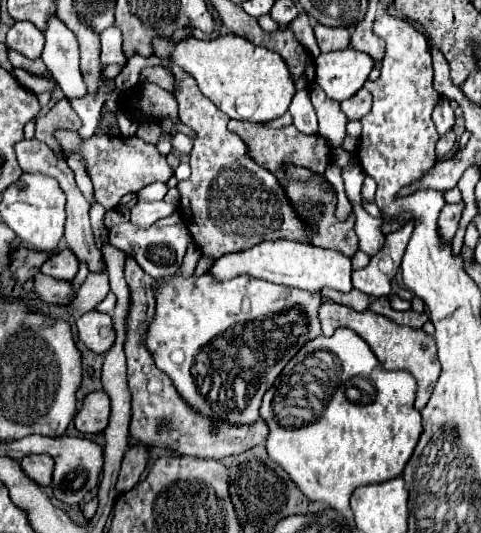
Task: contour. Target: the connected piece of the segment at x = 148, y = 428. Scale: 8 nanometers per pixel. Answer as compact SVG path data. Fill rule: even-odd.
M127 257L125 279L127 279L127 285L131 291L131 309L129 309L129 317L126 319L127 335L124 345L128 386L132 395L131 427L129 427L131 443L141 441L149 447L167 447L167 449L175 449L183 455L189 455L189 457L209 457L209 459L239 455L259 443L265 443L269 429L263 419L259 419L251 425L243 425L243 427L229 425L225 421L203 417L185 405L185 401L179 397L177 389L173 387L171 379L163 371L157 369L157 365L153 363L153 355L149 355L149 349L145 347L145 331L149 329L149 323L153 323L155 291L161 283L169 283L169 281L153 279L149 275L145 275L145 271L141 271L139 263L133 257ZM153 377L157 377L163 383L159 393L149 391L149 381Z

